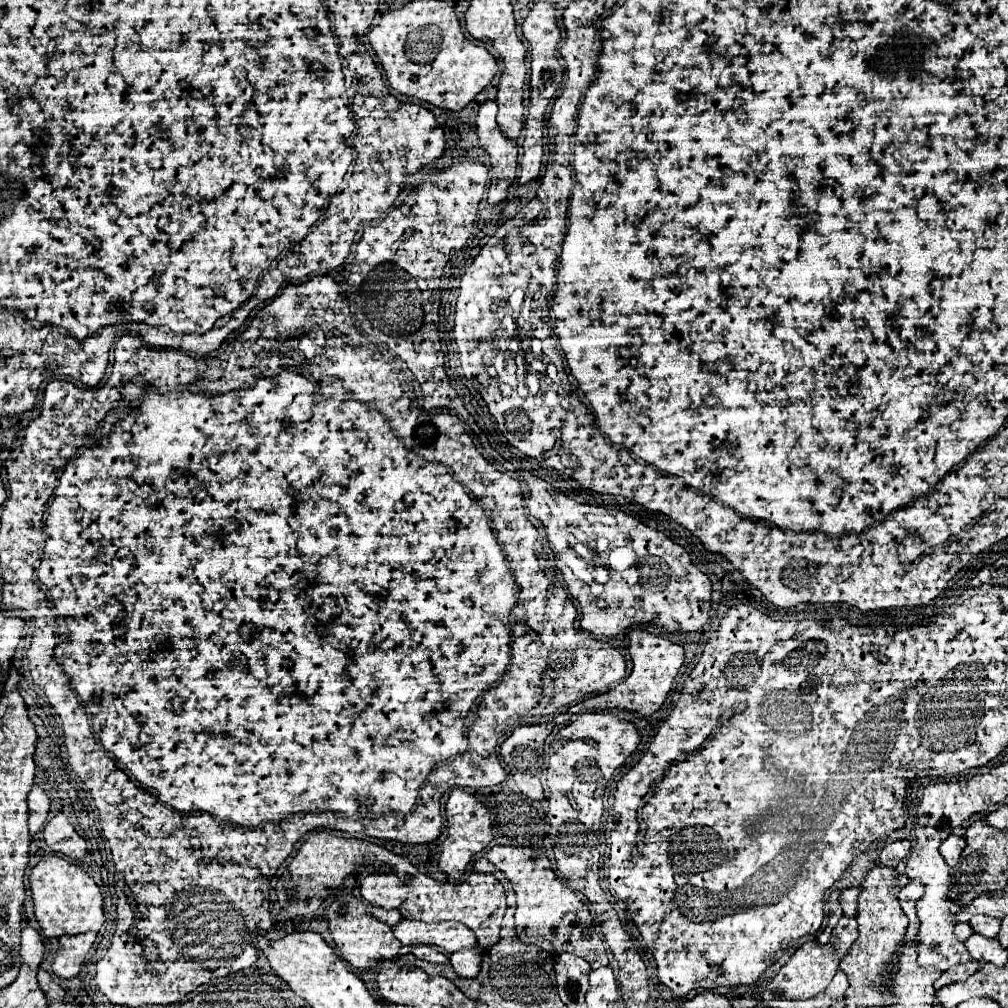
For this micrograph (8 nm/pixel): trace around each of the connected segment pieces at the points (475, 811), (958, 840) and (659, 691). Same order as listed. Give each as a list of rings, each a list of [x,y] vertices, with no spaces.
[[[454,789],[446,801],[446,821],[448,821],[448,837],[442,843],[442,851],[440,851],[440,869],[450,875],[452,879],[460,879],[466,871],[466,865],[472,861],[472,857],[480,851],[484,851],[488,847],[488,843],[492,841],[492,823],[490,823],[490,815],[488,809],[476,801],[474,795],[462,791],[462,789]]]
[[[950,835],[950,837],[940,845],[940,855],[944,857],[944,861],[946,861],[950,867],[954,867],[954,865],[958,863],[960,853],[964,851],[964,845],[966,845],[964,837],[958,837],[958,835]]]
[[[636,627],[630,631],[630,645],[628,645],[628,653],[632,657],[632,673],[628,679],[624,679],[620,685],[616,685],[612,691],[608,691],[603,694],[591,696],[586,700],[571,706],[571,714],[584,713],[591,709],[628,709],[628,711],[636,711],[644,717],[656,713],[666,695],[670,693],[672,689],[672,681],[674,677],[678,675],[682,663],[684,663],[684,647],[680,643],[672,643],[670,639],[666,637],[660,637],[660,635],[652,635],[648,633],[646,629],[642,627]]]

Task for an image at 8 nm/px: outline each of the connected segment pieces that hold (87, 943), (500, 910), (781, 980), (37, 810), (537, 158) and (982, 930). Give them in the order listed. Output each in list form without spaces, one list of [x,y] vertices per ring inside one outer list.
[[[80,933],[80,935],[64,935],[60,937],[60,949],[52,963],[52,969],[60,977],[74,977],[80,973],[80,967],[86,959],[86,953],[96,941],[96,933]]]
[[[416,873],[406,879],[406,885],[410,887],[410,893],[408,893],[408,899],[404,901],[404,905],[400,905],[400,909],[398,909],[402,913],[402,917],[422,919],[428,923],[454,919],[454,921],[464,923],[472,931],[476,931],[484,925],[484,937],[478,937],[478,947],[482,951],[488,951],[492,945],[498,943],[502,917],[506,913],[506,893],[504,893],[502,883],[494,875],[470,873],[464,883],[447,883],[447,881],[437,881],[424,873]]]
[[[842,917],[838,921],[838,925],[832,929],[830,941],[826,945],[814,943],[814,941],[806,941],[804,945],[800,945],[796,949],[796,953],[788,959],[788,963],[776,973],[776,977],[768,983],[768,989],[764,991],[764,999],[808,999],[818,995],[820,991],[824,991],[828,987],[828,983],[832,981],[840,959],[848,953],[850,945],[856,941],[858,937],[858,923],[854,917]]]
[[[38,785],[32,787],[32,791],[28,793],[28,825],[30,825],[30,835],[36,835],[46,819],[48,819],[48,811],[50,811],[50,799],[46,797],[44,789],[40,789]]]
[[[522,143],[522,149],[524,149],[524,155],[522,155],[522,163],[520,163],[518,183],[528,183],[528,181],[536,179],[538,173],[540,173],[540,165],[542,165],[542,145]]]
[[[974,915],[970,919],[970,927],[984,937],[996,937],[1000,931],[1000,919],[986,917],[986,915]]]

